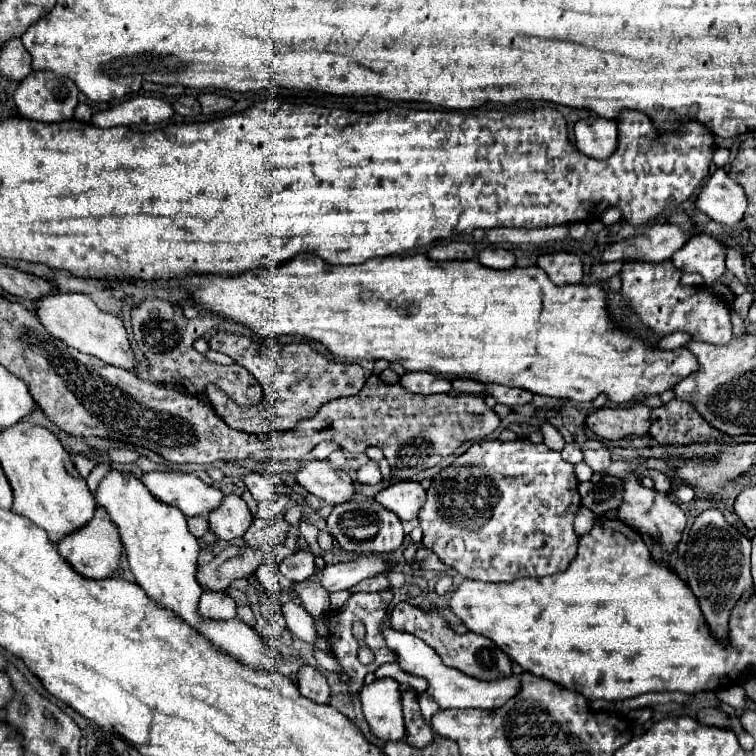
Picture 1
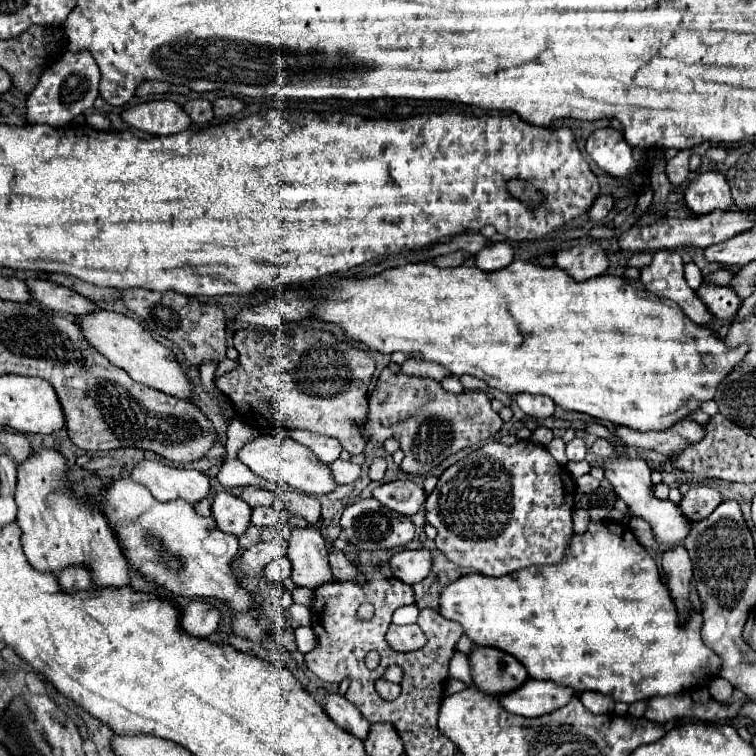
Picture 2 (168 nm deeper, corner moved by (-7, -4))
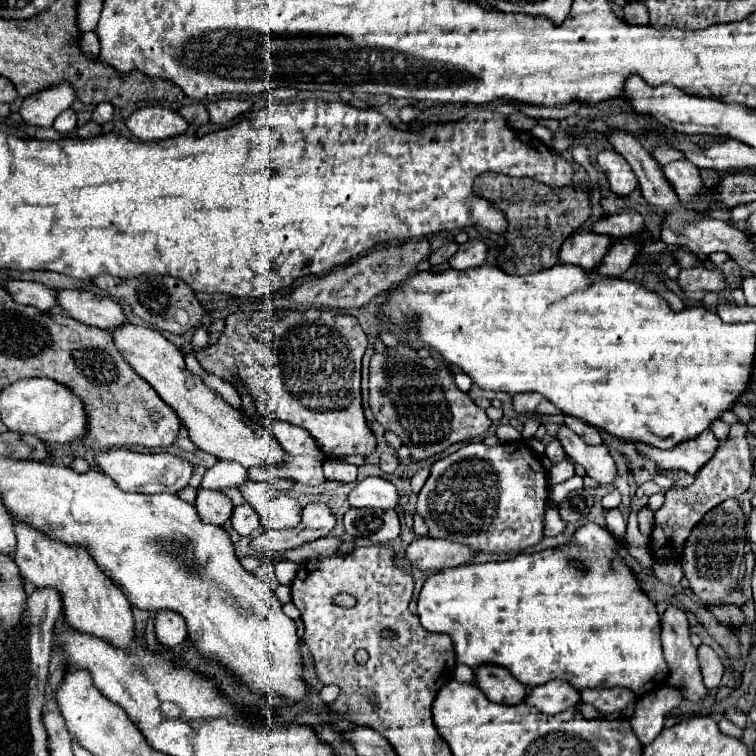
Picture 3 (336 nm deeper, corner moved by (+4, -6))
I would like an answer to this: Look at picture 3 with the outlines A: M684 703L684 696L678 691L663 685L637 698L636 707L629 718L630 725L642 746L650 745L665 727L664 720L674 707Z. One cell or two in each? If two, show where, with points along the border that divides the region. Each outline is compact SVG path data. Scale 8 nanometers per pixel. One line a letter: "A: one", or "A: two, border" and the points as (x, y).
A: one

